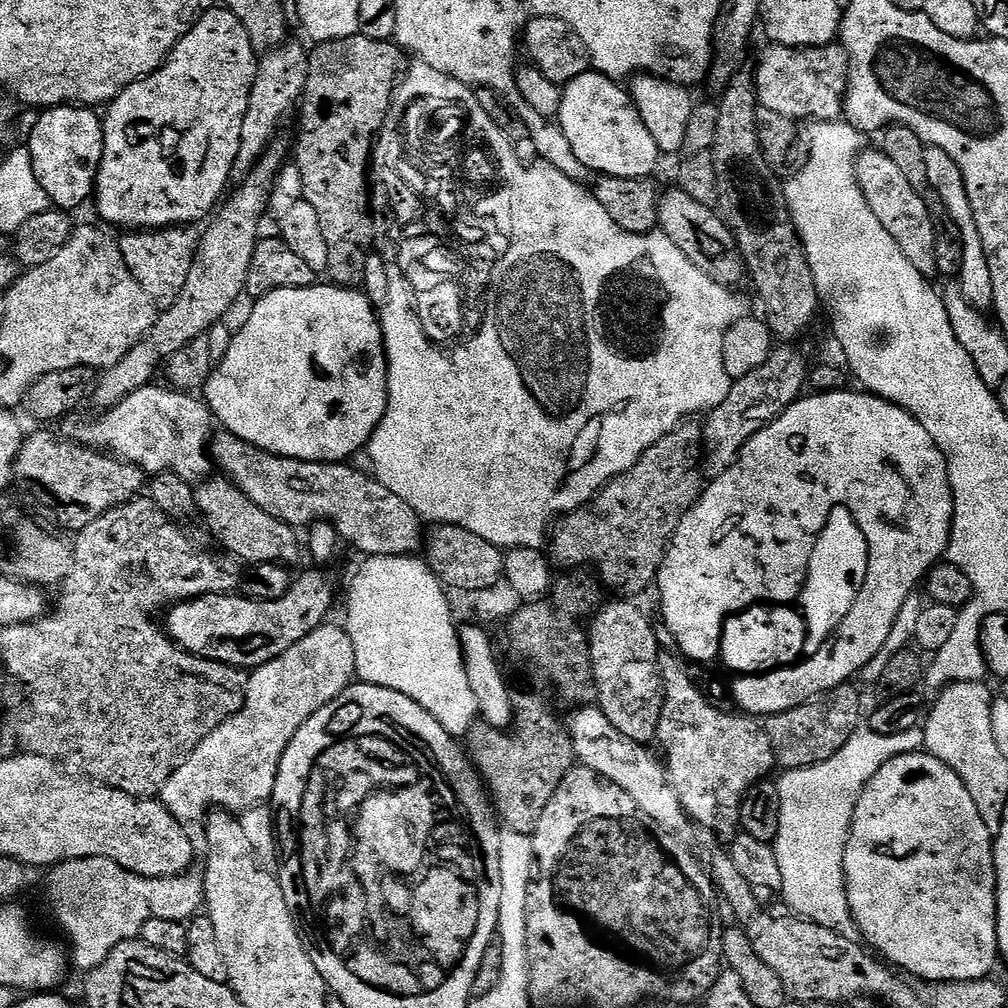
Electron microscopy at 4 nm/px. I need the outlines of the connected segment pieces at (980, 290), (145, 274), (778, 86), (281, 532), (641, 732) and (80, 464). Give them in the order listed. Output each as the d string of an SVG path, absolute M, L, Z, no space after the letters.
M928 146L925 150L927 187L942 198L950 218L954 218L954 226L962 234L962 266L958 277L959 295L963 296L970 306L981 310L992 308L994 302L994 278L990 278L990 262L986 262L986 250L982 246L982 238L978 234L978 222L974 222L974 210L970 210L970 198L966 194L966 182L962 182L962 170L954 163L954 158L946 154L946 150Z
M171 226L168 228L157 228L155 230L132 230L119 237L120 253L138 286L150 294L150 298L156 301L157 305L164 306L176 299L176 295L186 286L186 274L190 274L190 266L194 262L198 251L197 233L192 233L188 226Z
M833 42L825 48L791 48L769 43L760 56L760 65L754 68L756 103L766 110L778 110L786 118L797 122L819 122L841 119L844 111L844 92L848 89L848 55L843 44Z
M209 477L195 485L193 489L195 506L201 518L203 516L209 532L228 550L229 554L227 553L227 555L245 560L245 565L248 566L262 562L292 566L292 563L299 558L300 552L302 556L302 540L297 529L278 518L270 518L270 514L266 514L266 510L262 510L262 506L254 506L254 502L250 502L250 498L246 498L246 494L242 494L242 490L238 490L238 486L234 486L226 477L214 477Z
M624 598L617 600L617 604L605 603L586 628L596 700L614 730L622 730L626 738L648 746L655 741L664 705L664 683L660 680L662 645L656 641L651 622L632 605L635 603Z
M52 432L25 435L12 467L12 479L21 493L38 501L64 530L90 526L112 508L132 503L146 488L146 473L137 464Z

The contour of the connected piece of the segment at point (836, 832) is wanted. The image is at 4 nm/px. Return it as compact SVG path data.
M920 726L905 730L902 734L874 734L867 730L857 730L857 732L848 739L846 746L842 746L842 750L838 750L834 754L834 758L830 758L826 762L815 764L809 768L794 768L783 773L784 777L778 780L780 790L780 829L774 841L776 857L778 858L778 870L782 870L782 886L778 892L779 895L784 895L785 901L783 900L783 903L787 905L791 911L795 912L797 916L803 916L806 920L812 920L818 926L826 926L826 930L834 930L839 936L852 938L857 935L856 923L852 920L852 911L848 905L848 891L844 889L844 851L846 850L846 842L848 841L848 831L852 828L852 815L856 809L856 803L862 794L862 790L870 782L870 778L874 774L878 774L878 770L882 770L882 766L886 766L886 762L890 762L902 754L919 752L923 748L924 730L923 727Z

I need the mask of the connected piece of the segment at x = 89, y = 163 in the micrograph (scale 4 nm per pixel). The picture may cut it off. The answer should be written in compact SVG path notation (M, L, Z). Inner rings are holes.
M56 105L45 109L30 132L26 146L31 154L32 169L42 190L46 191L49 201L58 208L69 208L91 197L104 153L104 130L101 117L96 116L91 107L83 105Z

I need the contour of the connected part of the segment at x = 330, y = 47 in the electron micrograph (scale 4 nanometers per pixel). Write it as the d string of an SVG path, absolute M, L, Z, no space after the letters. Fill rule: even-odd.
M359 34L341 40L325 40L311 49L304 95L298 104L300 133L296 136L296 168L300 171L302 199L318 210L322 235L328 247L326 276L342 288L363 285L366 258L374 248L374 217L370 211L370 157L374 141L381 135L388 120L392 95L406 72L406 53L392 40L375 40Z

